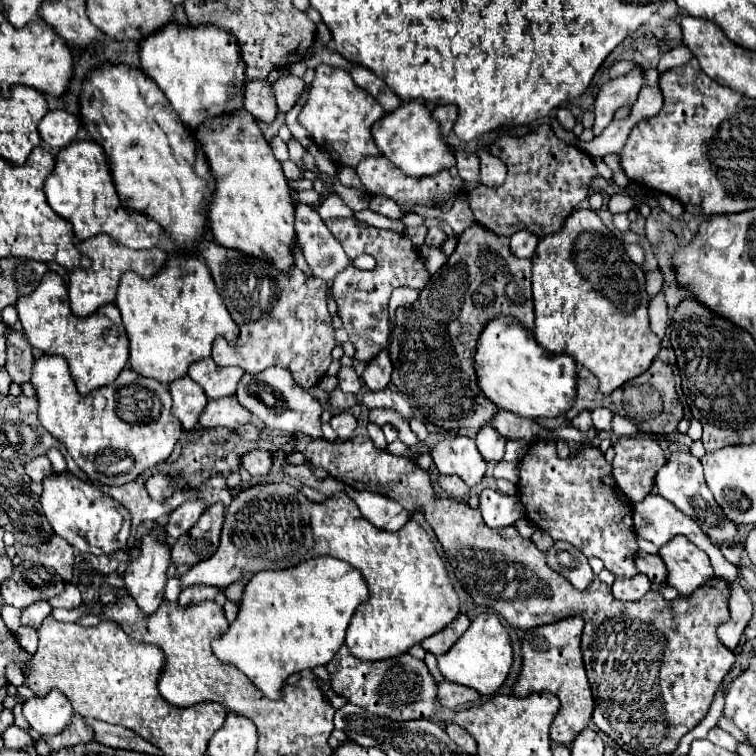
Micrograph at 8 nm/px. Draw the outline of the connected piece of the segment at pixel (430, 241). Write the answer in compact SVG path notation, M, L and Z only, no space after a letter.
M430 227L428 229L428 235L426 235L426 245L436 245L440 247L444 241L446 241L446 233L440 229L440 227Z

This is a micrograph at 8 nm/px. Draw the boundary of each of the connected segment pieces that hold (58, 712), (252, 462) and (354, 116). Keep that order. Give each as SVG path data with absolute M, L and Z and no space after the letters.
M50 691L46 697L34 697L24 701L22 713L30 727L40 735L58 735L72 721L72 705L60 691Z
M250 451L242 457L242 467L252 477L268 475L270 469L272 469L272 453L268 453L268 451Z
M318 65L310 95L298 115L298 123L308 131L310 139L332 157L336 165L356 169L364 157L380 155L370 129L380 117L384 117L384 113L384 107L380 107L370 93L358 87L348 71L330 65Z

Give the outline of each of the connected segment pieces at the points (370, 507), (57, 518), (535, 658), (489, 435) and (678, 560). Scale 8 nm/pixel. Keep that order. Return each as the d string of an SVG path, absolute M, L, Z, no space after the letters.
M346 487L346 495L358 505L362 515L368 517L372 525L384 531L398 531L404 523L410 521L410 513L386 495L372 491L356 491L352 487Z
M36 457L26 463L26 475L32 481L42 481L44 491L40 495L40 503L48 523L52 525L54 533L66 539L76 551L92 553L92 555L112 555L126 547L130 537L130 513L124 509L116 499L102 493L98 487L74 477L72 473L52 475L52 465L48 457Z
M568 617L558 623L526 631L526 639L522 643L522 659L524 659L522 673L514 685L514 695L518 697L528 697L534 691L550 691L560 699L562 707L550 729L550 739L566 747L572 745L574 737L584 727L588 727L594 711L594 699L584 671L581 651L583 628L582 617Z
M486 425L478 431L476 445L486 461L502 461L506 439L492 425Z
M680 535L660 547L660 557L668 567L668 585L684 597L702 587L708 577L714 577L708 555Z

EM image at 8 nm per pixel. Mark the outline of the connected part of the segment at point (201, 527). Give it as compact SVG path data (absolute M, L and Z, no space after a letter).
M224 503L210 505L192 531L184 533L172 547L174 565L196 565L210 559L220 543L220 529L224 523Z

